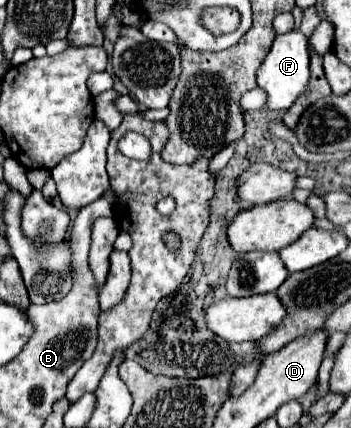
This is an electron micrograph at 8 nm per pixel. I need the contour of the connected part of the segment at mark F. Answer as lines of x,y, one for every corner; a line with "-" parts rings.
290,30
286,34
276,34
268,56
264,58
258,74
258,86
268,92
268,106
272,110
288,110
298,96
302,96
308,88
310,80
310,54
306,36
300,30

